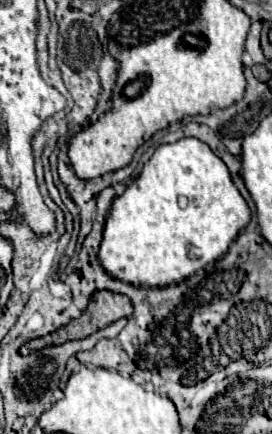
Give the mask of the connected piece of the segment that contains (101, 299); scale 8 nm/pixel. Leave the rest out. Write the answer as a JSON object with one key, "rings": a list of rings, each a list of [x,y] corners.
{"rings":[[[108,290],[94,292],[86,310],[78,320],[72,320],[70,324],[56,330],[54,334],[40,338],[40,344],[48,346],[48,344],[62,344],[66,340],[86,338],[92,332],[116,322],[118,318],[128,318],[130,314],[132,314],[132,302],[128,296]]]}

